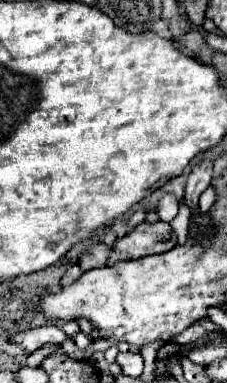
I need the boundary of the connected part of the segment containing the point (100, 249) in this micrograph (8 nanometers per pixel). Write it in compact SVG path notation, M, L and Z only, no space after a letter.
M97 242L93 244L81 258L79 258L79 266L81 270L93 270L93 268L101 268L107 264L107 258L109 258L109 248L103 244L103 242Z

